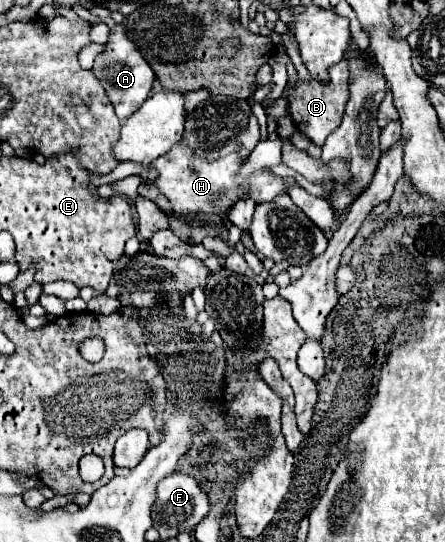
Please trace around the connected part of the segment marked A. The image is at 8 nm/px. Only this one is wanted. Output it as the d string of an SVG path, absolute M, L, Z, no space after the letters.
M115 25L111 29L107 49L101 55L97 55L95 65L93 65L93 73L97 75L97 79L105 87L107 97L111 99L115 113L119 115L121 121L131 117L143 105L143 101L151 95L153 83L155 83L155 73L149 69L149 65L145 63L141 53L135 49L135 45L125 37L123 25Z

